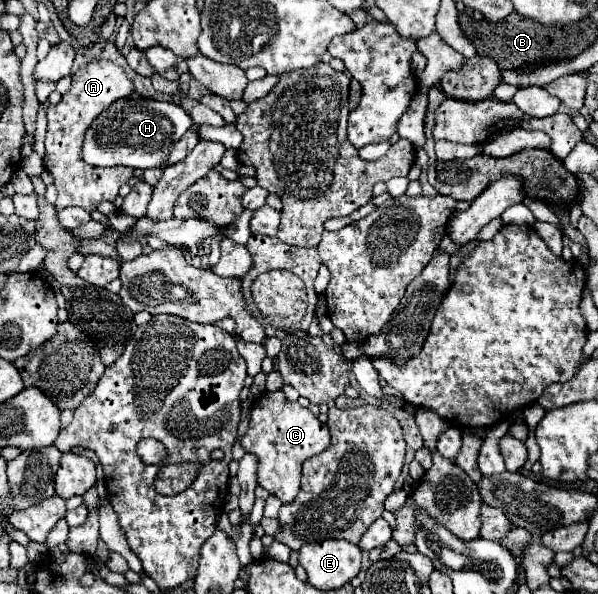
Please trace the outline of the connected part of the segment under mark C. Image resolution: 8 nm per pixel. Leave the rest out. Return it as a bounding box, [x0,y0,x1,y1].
[241,391,329,503]

